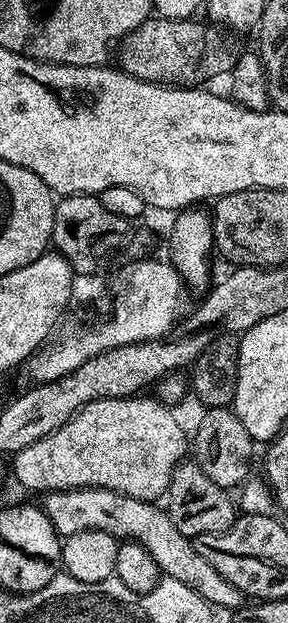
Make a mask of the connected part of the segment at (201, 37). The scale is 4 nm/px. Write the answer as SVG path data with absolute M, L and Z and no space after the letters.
M160 16L149 17L143 24L139 24L139 28L135 28L127 37L121 39L119 43L120 69L139 80L159 82L162 86L184 86L186 88L201 88L209 84L212 78L219 77L220 74L228 75L237 62L239 49L237 50L236 44L228 38L230 37L228 33L222 32L216 25L197 21L174 20Z

